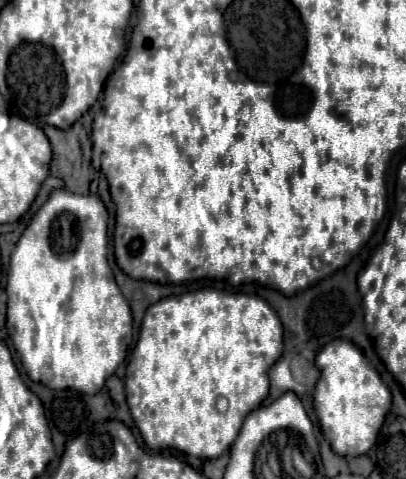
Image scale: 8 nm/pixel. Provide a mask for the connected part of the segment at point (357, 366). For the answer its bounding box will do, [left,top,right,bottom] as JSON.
[314,338,390,458]

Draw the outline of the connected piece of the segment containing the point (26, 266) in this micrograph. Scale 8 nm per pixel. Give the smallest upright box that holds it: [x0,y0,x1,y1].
[8,190,132,394]

